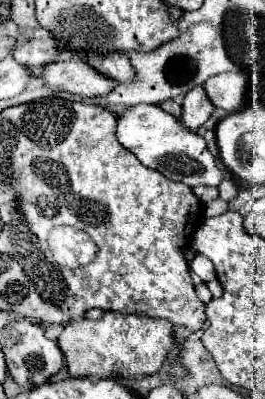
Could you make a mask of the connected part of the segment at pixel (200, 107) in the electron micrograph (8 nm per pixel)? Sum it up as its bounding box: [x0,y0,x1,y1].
[180,86,214,130]

